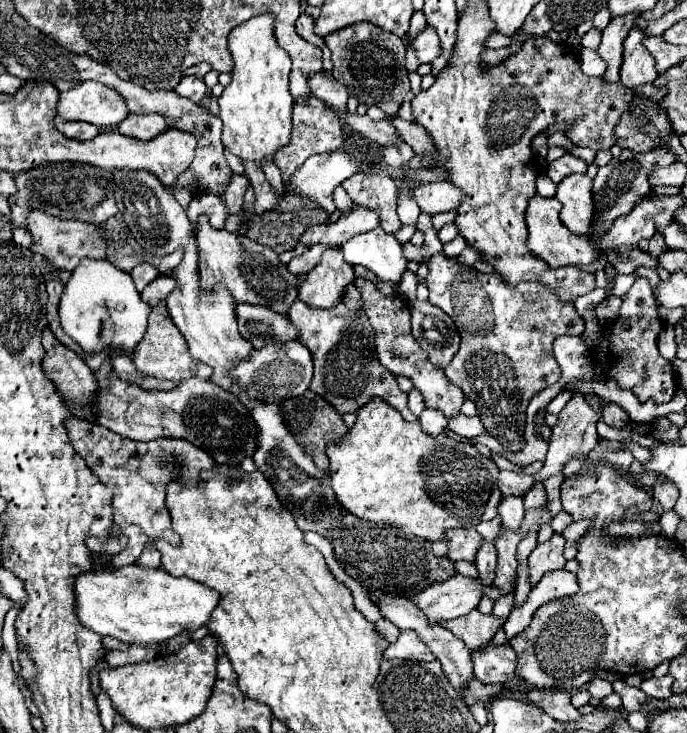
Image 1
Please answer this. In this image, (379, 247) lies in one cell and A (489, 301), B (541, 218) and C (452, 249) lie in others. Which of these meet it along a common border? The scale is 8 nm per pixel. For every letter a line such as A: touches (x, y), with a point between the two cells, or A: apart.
A: apart
B: apart
C: apart

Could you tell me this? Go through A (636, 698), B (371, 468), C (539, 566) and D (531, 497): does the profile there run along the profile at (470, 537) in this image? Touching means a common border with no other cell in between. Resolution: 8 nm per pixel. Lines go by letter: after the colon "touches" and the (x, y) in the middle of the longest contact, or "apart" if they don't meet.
A: apart
B: touches (457, 527)
C: apart
D: apart

